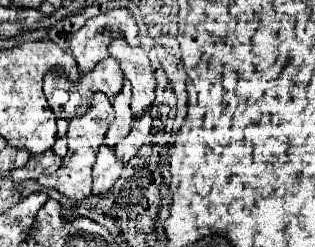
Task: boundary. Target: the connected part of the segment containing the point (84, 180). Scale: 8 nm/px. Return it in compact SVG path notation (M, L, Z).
M95 93L93 95L93 107L85 115L69 121L69 131L67 131L69 155L63 159L63 165L55 173L51 173L51 175L41 175L37 179L39 185L57 189L65 197L69 197L69 201L73 203L73 207L81 205L83 199L91 195L91 167L95 163L97 151L103 145L103 139L105 139L105 135L107 135L109 125L111 125L113 119L115 119L115 113L113 113L113 107L111 107L109 99L103 93Z

